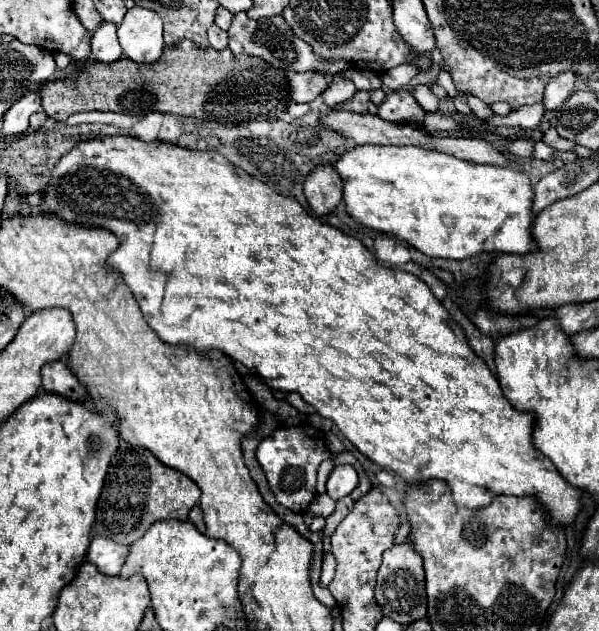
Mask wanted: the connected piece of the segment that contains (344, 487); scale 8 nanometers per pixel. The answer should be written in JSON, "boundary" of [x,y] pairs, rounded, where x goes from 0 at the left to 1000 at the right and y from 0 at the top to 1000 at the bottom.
{"boundary":[[[566,737],[549,753],[546,781],[553,791],[566,794],[569,788],[583,784],[596,772],[596,765],[599,765],[599,759],[596,759],[596,746],[589,743],[589,737]]]}

